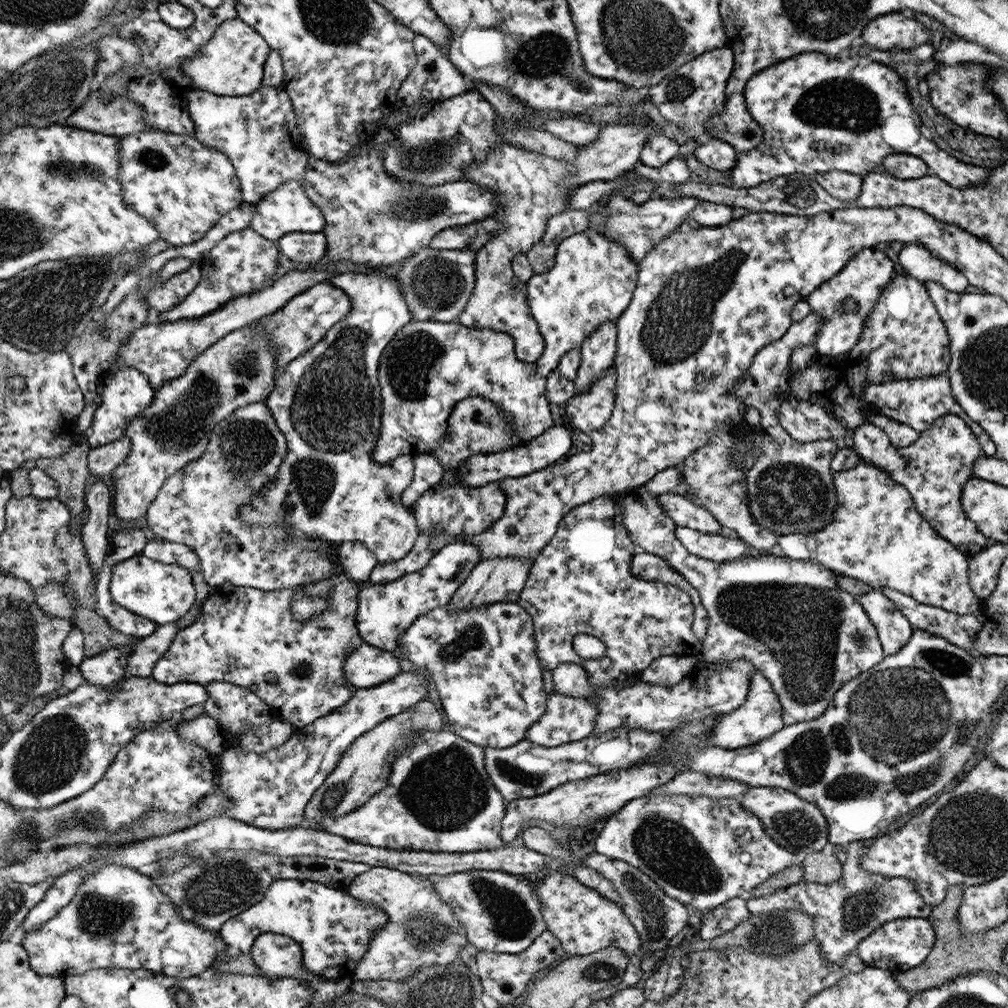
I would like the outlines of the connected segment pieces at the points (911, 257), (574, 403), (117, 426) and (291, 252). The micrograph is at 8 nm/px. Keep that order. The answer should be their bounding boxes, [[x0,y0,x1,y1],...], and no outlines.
[[898,244,969,293],[565,366,616,434],[84,368,156,449],[278,232,327,265]]

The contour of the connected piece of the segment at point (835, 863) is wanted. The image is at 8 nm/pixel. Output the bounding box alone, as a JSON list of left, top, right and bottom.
[802,852,843,884]

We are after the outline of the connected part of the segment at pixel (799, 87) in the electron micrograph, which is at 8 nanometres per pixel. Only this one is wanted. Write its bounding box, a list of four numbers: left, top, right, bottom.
[731,50,988,189]

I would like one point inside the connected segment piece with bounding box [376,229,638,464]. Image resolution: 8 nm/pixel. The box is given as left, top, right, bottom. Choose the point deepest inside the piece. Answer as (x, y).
(428, 367)

